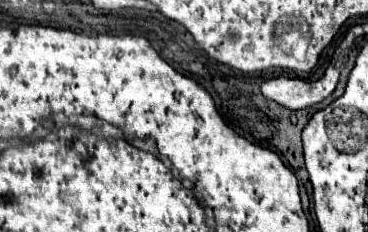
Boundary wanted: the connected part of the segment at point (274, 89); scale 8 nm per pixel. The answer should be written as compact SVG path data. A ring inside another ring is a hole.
M328 66L326 74L316 82L304 82L302 78L272 78L262 82L260 92L264 98L274 100L276 104L290 108L290 110L302 110L312 108L324 98L328 98L340 78L340 68Z

